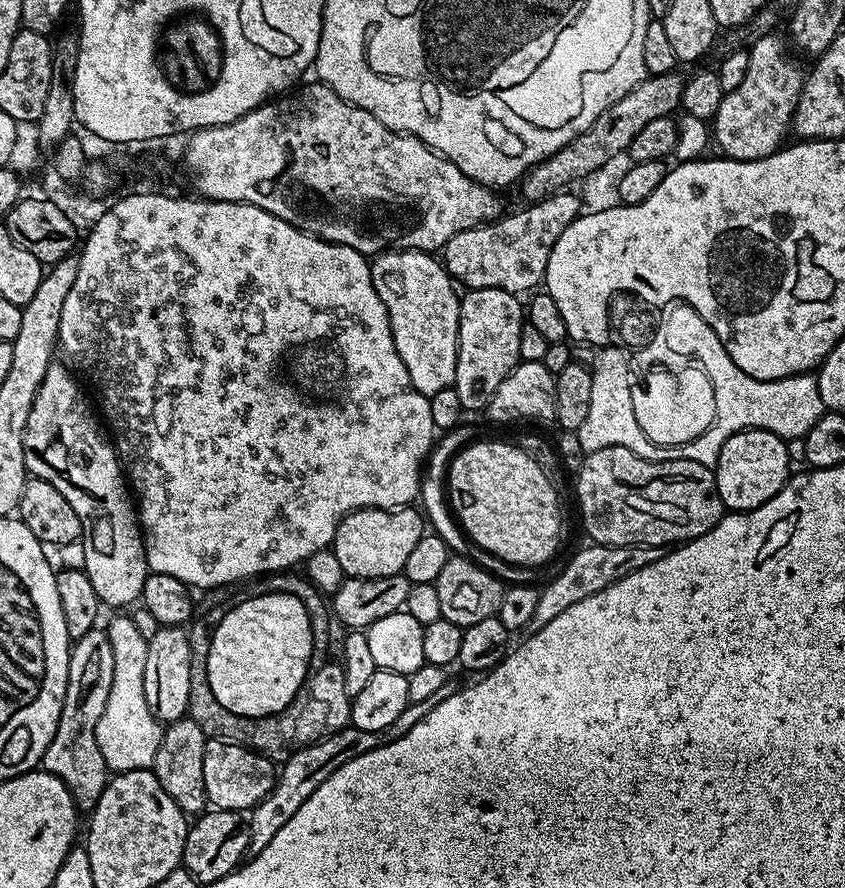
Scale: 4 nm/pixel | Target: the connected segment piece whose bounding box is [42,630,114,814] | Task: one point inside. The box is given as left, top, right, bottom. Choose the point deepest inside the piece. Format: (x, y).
(73, 757)

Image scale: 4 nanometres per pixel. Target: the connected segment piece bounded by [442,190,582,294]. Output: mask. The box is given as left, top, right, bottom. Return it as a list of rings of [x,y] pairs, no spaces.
[[[565,190],[524,207],[528,208],[513,216],[504,214],[498,220],[462,230],[462,234],[454,234],[454,238],[446,242],[442,263],[457,285],[465,284],[463,287],[468,290],[497,288],[517,294],[531,293],[543,285],[550,250],[554,250],[554,242],[562,238],[562,230],[581,215],[581,197],[575,191]]]

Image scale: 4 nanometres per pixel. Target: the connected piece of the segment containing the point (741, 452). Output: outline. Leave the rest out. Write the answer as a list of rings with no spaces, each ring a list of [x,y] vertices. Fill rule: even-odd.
[[[742,430],[722,446],[715,466],[716,485],[728,512],[749,512],[774,498],[787,484],[790,475],[788,445],[780,436],[766,430]]]

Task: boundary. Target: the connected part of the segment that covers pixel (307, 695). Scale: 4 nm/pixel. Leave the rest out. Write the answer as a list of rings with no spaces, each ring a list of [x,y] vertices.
[[[231,599],[214,605],[209,612],[204,612],[201,616],[199,613],[187,629],[188,641],[190,642],[190,702],[188,703],[187,719],[198,722],[198,726],[204,732],[205,737],[214,740],[228,740],[231,744],[243,744],[244,747],[251,748],[252,751],[260,753],[267,760],[273,762],[289,760],[294,753],[302,750],[308,744],[316,744],[324,737],[333,736],[335,732],[341,732],[344,728],[349,727],[352,718],[352,701],[346,690],[343,667],[339,663],[324,664],[317,672],[316,669],[309,671],[307,680],[290,702],[290,706],[286,706],[286,710],[282,710],[273,716],[230,714],[230,710],[226,710],[226,706],[222,706],[222,702],[218,702],[218,698],[214,698],[214,694],[208,685],[208,655],[210,654],[212,629],[218,622],[222,622],[222,618],[231,610],[232,606],[233,601]]]

